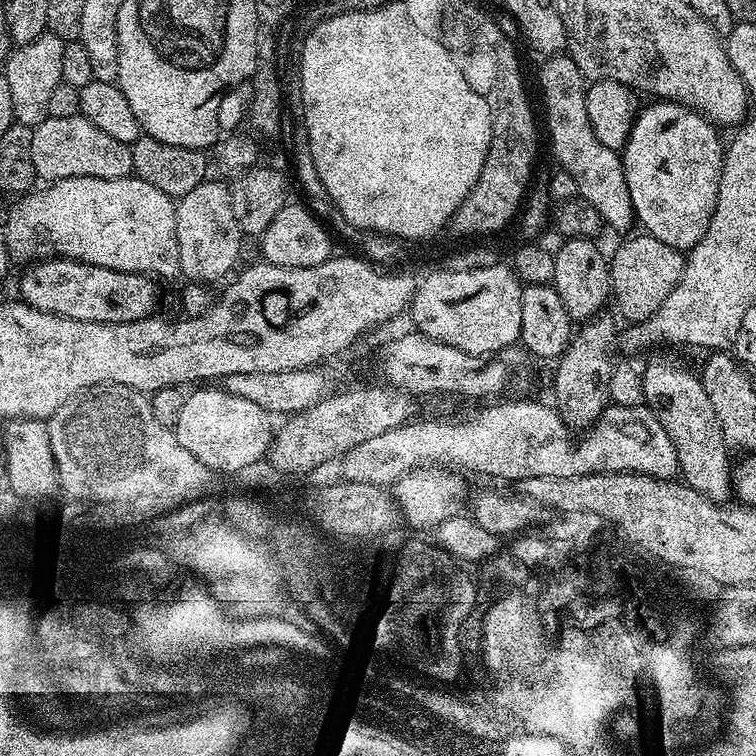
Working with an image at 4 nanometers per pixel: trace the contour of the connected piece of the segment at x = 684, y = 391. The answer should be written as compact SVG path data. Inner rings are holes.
M652 360L643 365L644 404L655 412L658 422L670 434L676 447L683 483L703 492L712 500L727 501L733 495L733 457L728 457L730 445L710 406L710 398L695 371L683 368L672 360Z

